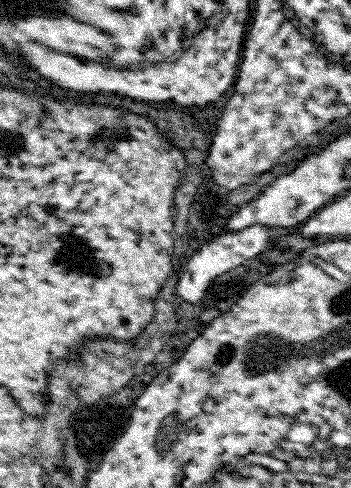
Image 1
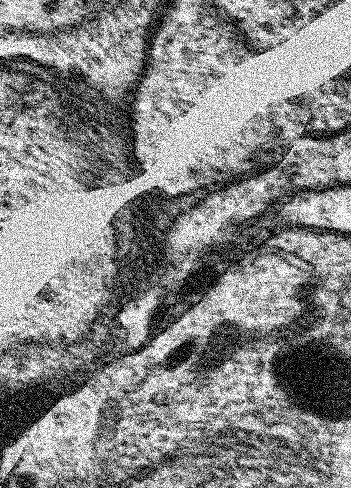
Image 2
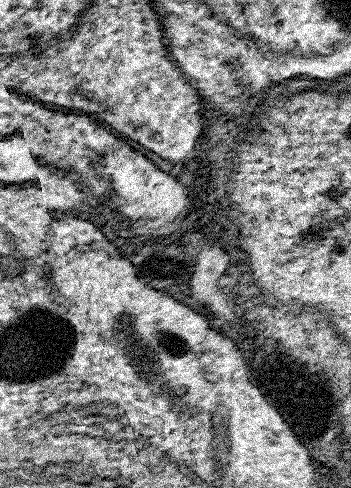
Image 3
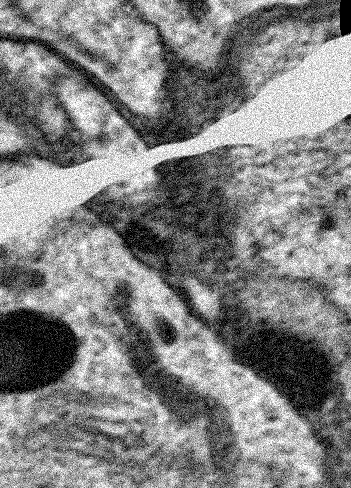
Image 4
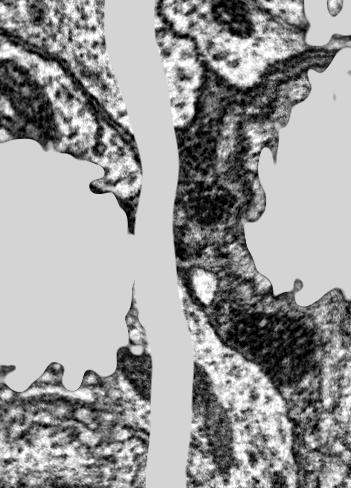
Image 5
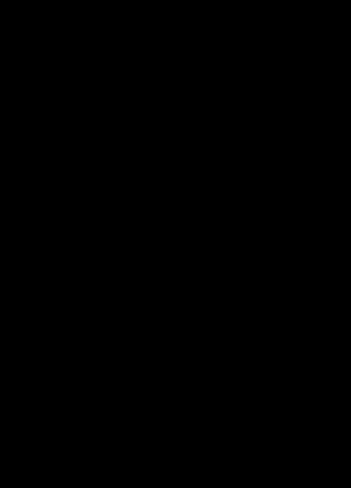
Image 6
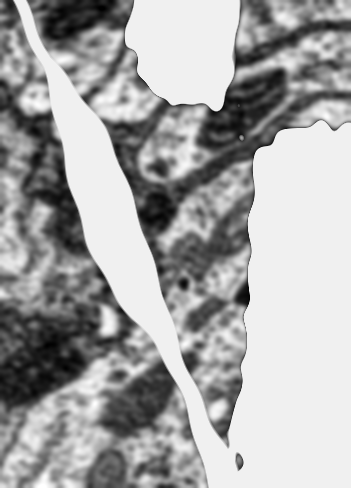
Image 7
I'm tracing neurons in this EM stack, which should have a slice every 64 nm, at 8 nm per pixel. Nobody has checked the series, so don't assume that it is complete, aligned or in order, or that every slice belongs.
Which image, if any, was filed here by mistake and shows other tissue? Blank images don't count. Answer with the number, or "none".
none

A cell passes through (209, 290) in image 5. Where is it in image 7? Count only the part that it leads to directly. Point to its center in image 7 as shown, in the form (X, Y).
(113, 325)

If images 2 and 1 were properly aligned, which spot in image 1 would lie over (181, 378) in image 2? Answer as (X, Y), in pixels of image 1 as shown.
(226, 385)

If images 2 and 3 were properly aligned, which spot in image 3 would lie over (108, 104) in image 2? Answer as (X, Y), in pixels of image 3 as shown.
(216, 96)

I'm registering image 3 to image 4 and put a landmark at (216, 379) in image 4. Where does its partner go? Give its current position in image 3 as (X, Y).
(225, 396)

